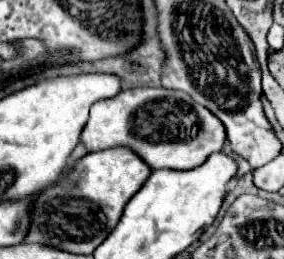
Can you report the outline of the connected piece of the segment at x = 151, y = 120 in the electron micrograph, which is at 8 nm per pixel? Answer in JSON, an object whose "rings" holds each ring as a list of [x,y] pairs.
{"rings":[[[130,88],[90,108],[90,118],[82,128],[80,142],[88,152],[124,146],[136,152],[152,170],[192,170],[204,164],[212,152],[220,152],[226,142],[222,122],[188,94],[166,88]]]}

